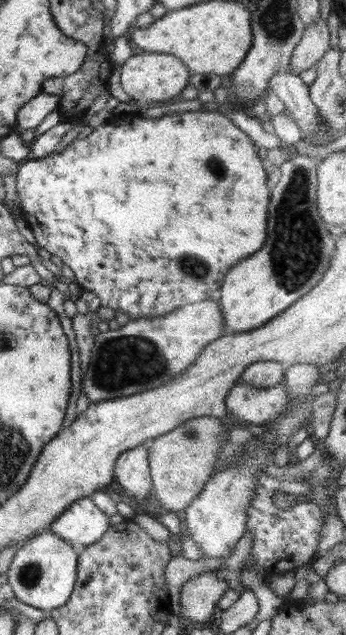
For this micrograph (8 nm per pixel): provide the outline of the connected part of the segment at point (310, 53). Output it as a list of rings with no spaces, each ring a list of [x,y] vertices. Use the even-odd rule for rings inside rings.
[[[320,18],[312,25],[306,25],[303,36],[300,38],[296,49],[293,51],[289,71],[300,74],[306,69],[316,66],[330,45],[330,31],[327,23]]]

